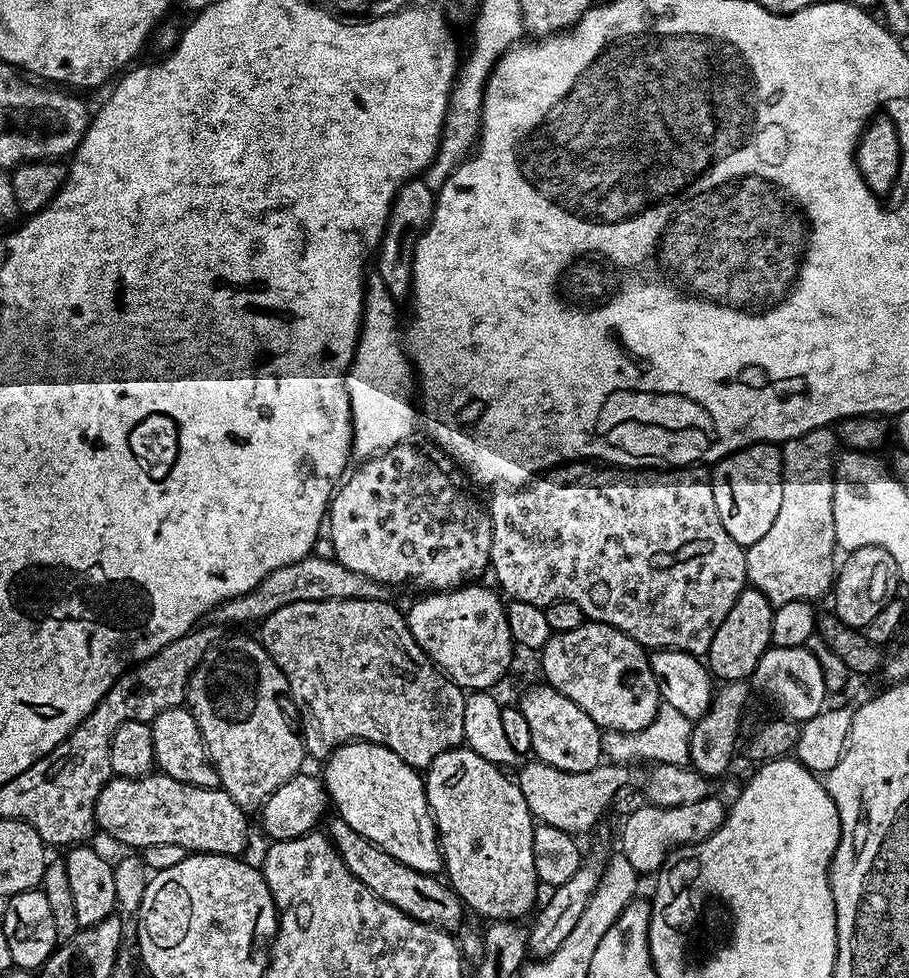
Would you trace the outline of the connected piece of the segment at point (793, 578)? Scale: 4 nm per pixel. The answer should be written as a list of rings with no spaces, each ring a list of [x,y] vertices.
[[[831,427],[815,428],[793,440],[784,441],[780,448],[782,458],[782,506],[778,506],[778,515],[770,530],[766,530],[758,542],[747,545],[746,558],[747,583],[757,588],[767,600],[775,600],[776,604],[806,600],[817,602],[824,595],[833,591],[834,562],[832,555],[838,549],[834,538],[834,482],[832,470],[834,457],[838,452],[838,436]]]

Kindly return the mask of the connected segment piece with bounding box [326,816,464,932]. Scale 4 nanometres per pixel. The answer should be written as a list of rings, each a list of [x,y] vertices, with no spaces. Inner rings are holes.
[[[339,816],[333,817],[326,832],[343,858],[343,864],[371,893],[377,894],[378,898],[402,910],[407,916],[424,924],[433,924],[447,932],[457,931],[462,926],[463,901],[447,883],[436,880],[438,878],[435,875],[412,870],[405,863],[398,862],[393,855],[370,843],[364,835],[358,834]]]

